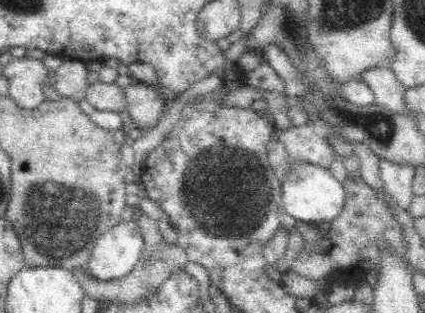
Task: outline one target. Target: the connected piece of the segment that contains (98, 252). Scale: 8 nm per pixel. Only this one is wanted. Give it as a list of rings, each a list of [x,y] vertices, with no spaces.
[[[136,222],[112,226],[94,242],[84,271],[98,281],[122,279],[140,261],[144,243]]]

